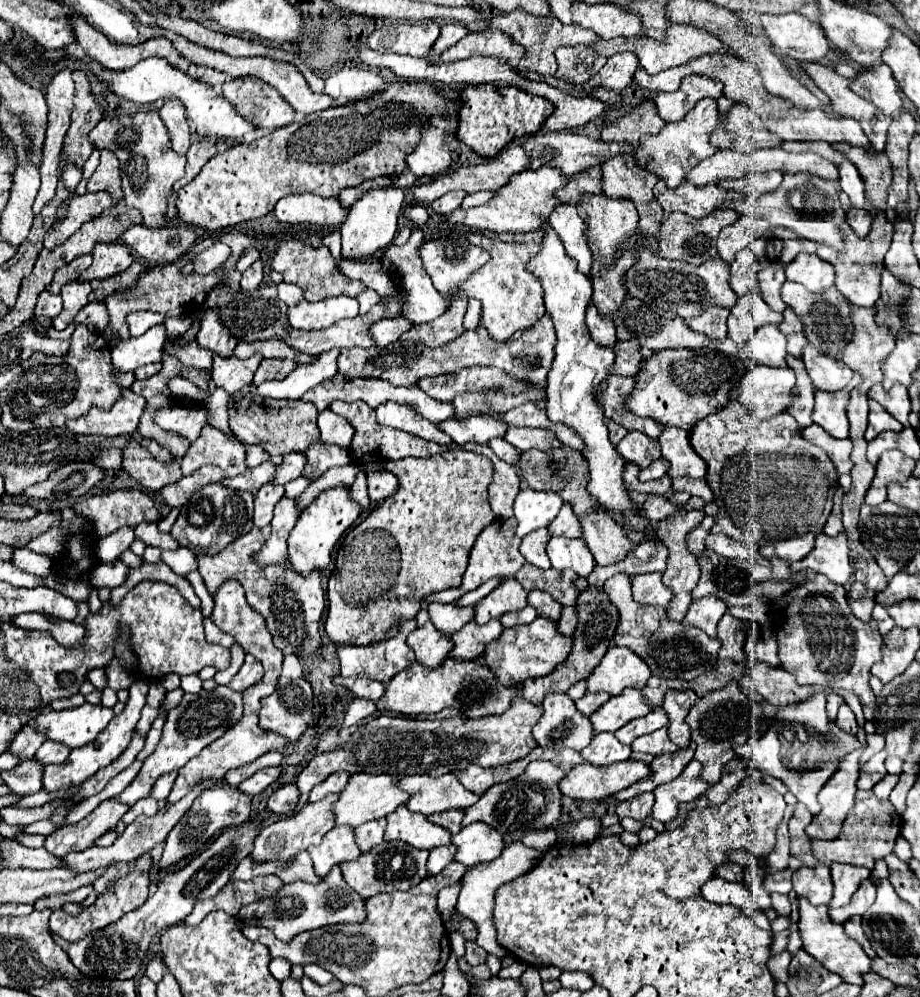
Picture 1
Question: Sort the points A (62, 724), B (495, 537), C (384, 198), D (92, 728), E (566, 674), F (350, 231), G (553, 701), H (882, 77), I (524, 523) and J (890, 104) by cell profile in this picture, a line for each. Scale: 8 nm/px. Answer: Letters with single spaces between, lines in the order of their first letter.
A D
B
C F
E
G
H J
I

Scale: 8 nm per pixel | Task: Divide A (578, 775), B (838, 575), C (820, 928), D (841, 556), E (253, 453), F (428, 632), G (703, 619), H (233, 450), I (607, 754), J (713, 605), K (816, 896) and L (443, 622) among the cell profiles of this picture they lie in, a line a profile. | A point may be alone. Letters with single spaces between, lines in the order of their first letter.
A
B D
C
E
F
G J
H
I
K
L

